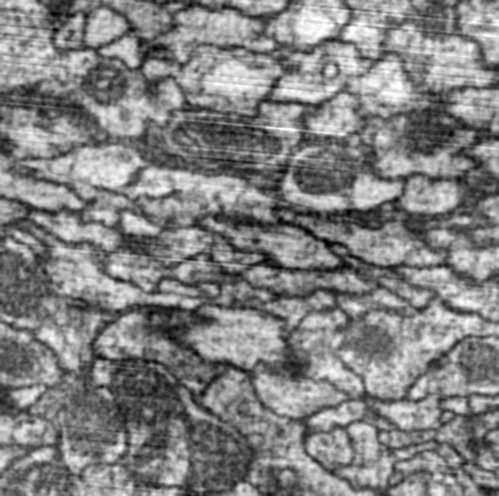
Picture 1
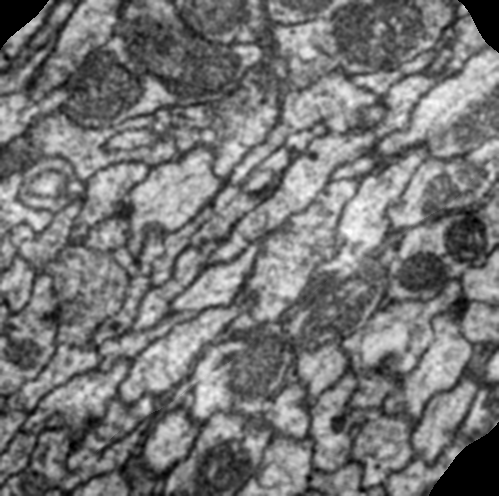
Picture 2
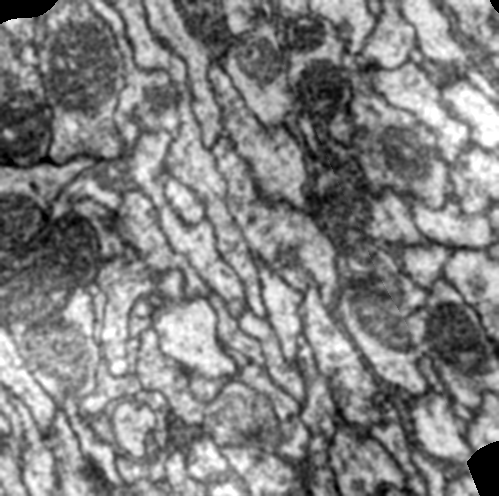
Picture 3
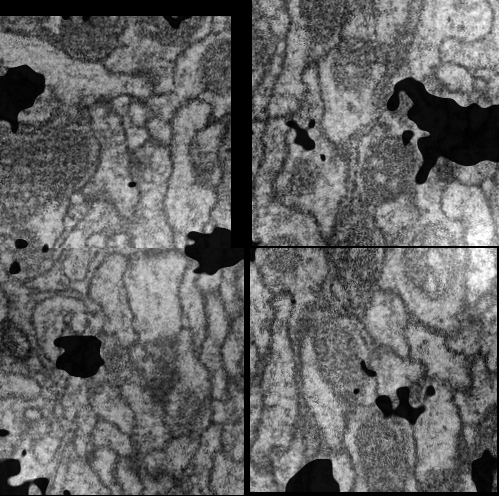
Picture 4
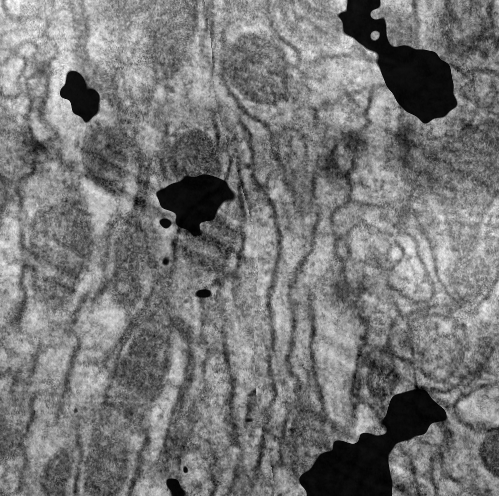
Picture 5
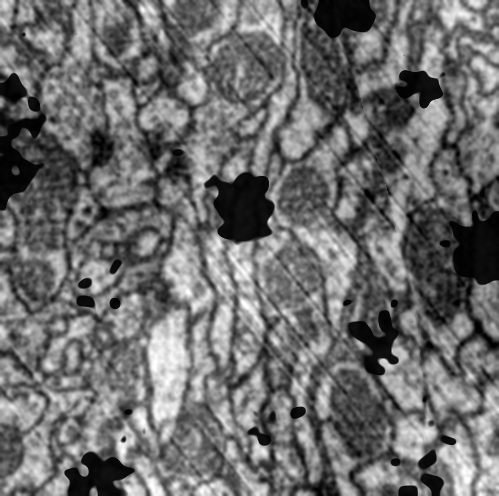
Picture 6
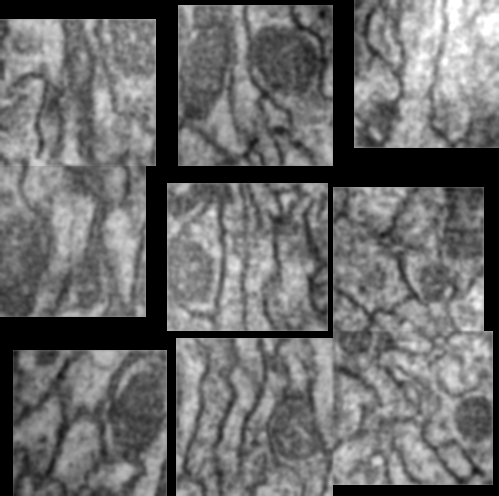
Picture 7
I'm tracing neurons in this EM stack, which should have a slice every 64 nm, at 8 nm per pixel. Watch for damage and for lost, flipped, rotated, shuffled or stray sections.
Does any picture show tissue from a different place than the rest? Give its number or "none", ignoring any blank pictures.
none

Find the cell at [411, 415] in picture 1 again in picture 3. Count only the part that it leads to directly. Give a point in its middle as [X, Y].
[224, 495]

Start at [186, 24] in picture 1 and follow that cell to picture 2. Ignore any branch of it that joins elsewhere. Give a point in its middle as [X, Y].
[445, 361]

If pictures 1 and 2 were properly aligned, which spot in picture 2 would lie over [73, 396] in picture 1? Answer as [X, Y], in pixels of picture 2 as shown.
[246, 13]

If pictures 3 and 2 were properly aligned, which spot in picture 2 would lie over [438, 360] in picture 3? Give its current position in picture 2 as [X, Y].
[192, 463]

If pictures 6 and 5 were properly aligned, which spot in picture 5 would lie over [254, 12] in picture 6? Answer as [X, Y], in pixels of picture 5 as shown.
[250, 13]

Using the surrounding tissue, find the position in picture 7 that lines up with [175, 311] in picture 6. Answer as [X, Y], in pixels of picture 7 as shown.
[303, 304]

